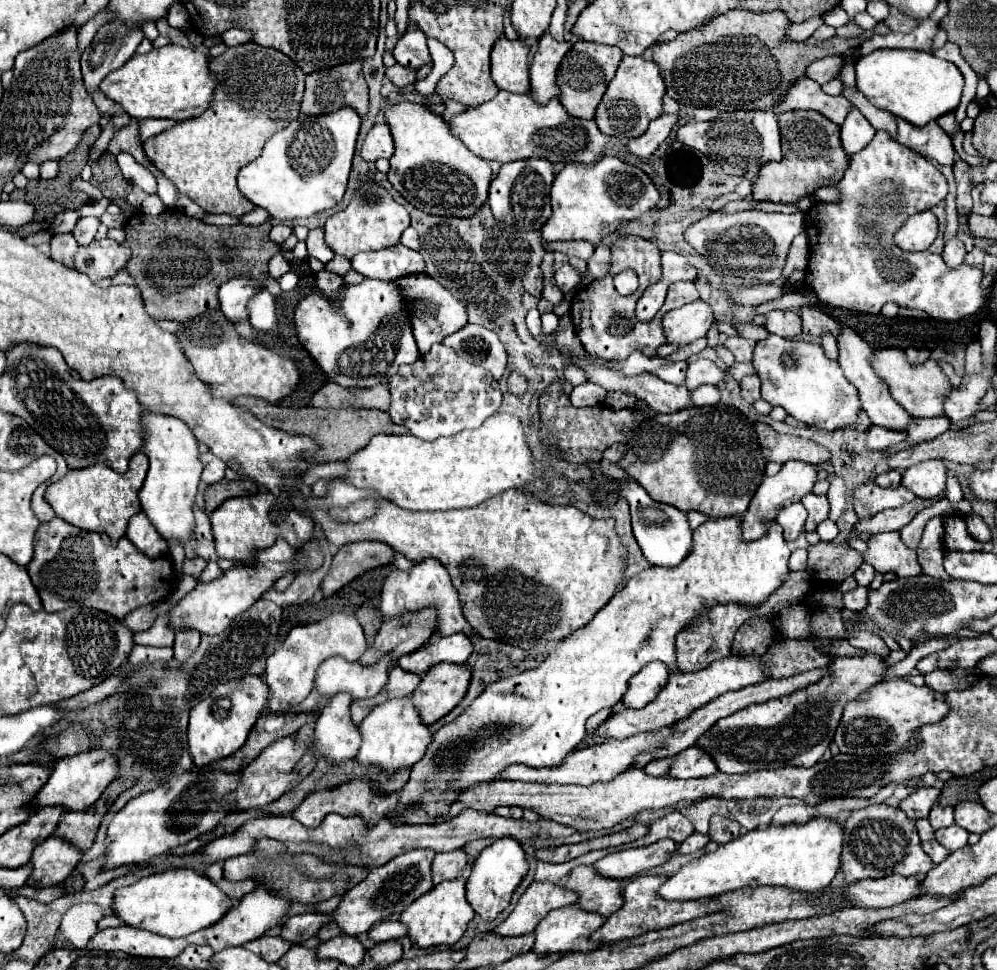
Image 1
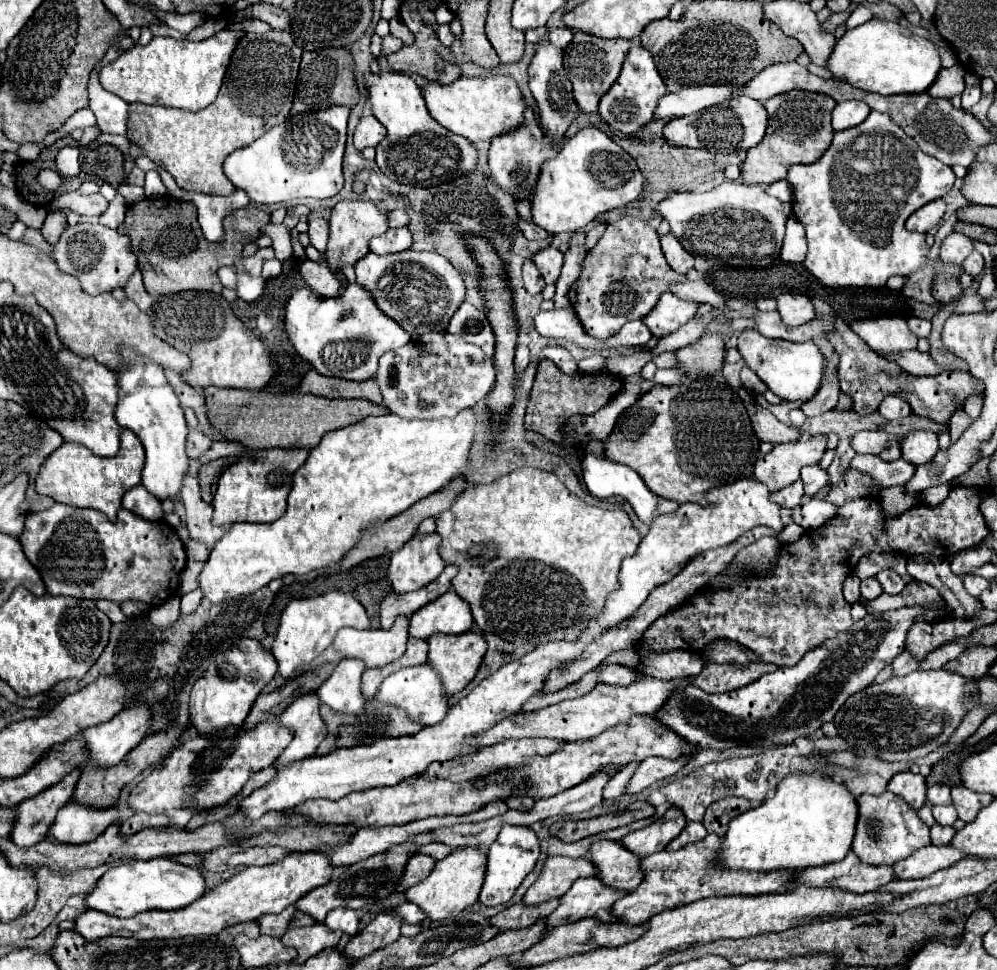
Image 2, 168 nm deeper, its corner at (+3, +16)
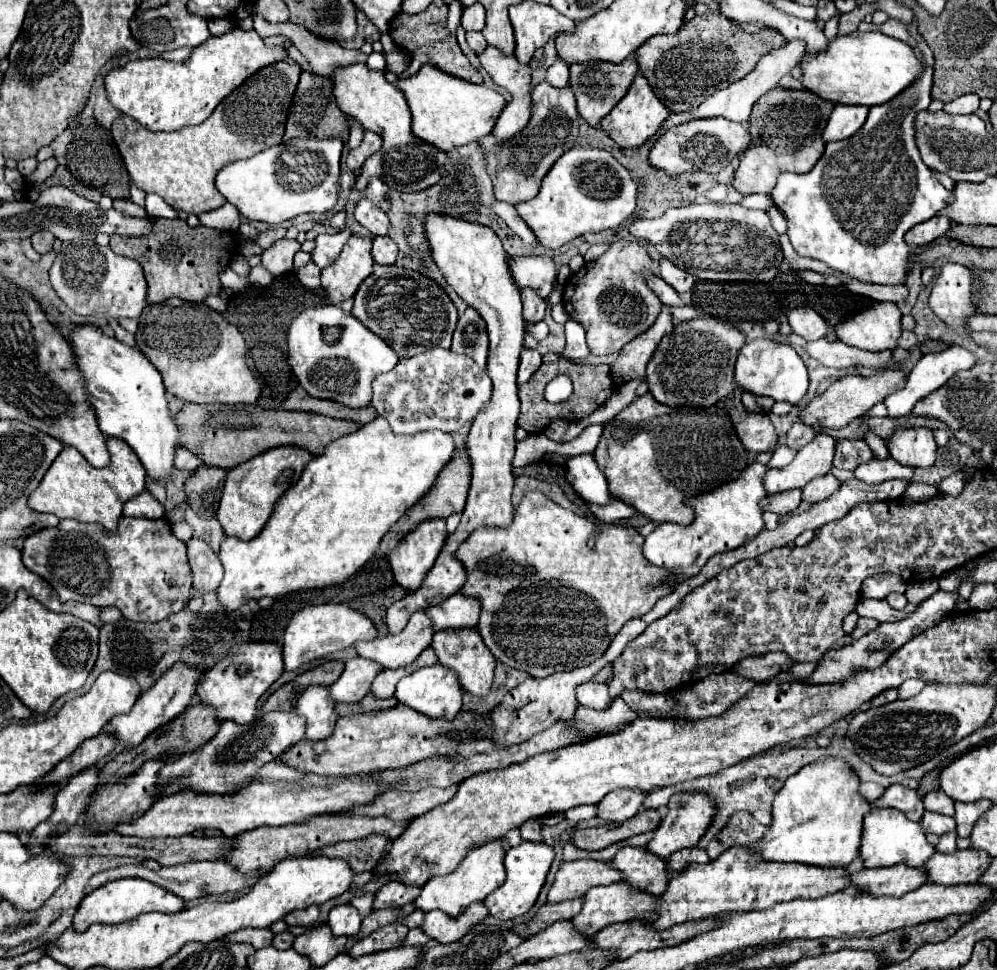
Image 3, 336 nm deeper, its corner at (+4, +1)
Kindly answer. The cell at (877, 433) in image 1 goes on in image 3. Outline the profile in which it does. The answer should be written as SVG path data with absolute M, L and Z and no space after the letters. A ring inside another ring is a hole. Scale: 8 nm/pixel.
M951 345L939 353L927 353L921 357L921 361L911 369L909 373L909 379L907 379L907 385L901 389L901 391L895 391L893 395L889 395L885 399L885 405L889 409L889 417L901 417L901 415L907 415L913 405L921 399L921 397L927 397L931 391L939 389L945 381L949 381L957 371L967 371L967 369L973 369L977 365L977 357L965 349L965 347L959 347L959 345Z

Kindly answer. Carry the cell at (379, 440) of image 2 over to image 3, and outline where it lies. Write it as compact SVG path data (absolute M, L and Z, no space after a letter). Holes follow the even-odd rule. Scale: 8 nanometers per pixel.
M375 417L355 433L335 439L323 455L305 467L299 483L275 501L275 511L255 539L241 541L237 537L225 537L221 541L219 559L225 567L225 577L217 589L219 603L227 609L237 609L251 599L281 597L301 589L321 589L347 581L373 557L389 527L433 487L453 451L455 443L449 433L419 431L417 435L401 437L391 431L383 417Z

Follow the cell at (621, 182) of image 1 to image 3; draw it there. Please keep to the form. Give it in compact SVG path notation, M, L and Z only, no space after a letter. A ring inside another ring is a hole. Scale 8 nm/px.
M573 147L557 159L541 183L539 195L531 201L519 203L515 209L519 217L535 233L537 241L549 249L559 249L571 239L587 231L613 229L635 211L637 187L629 171L603 149Z

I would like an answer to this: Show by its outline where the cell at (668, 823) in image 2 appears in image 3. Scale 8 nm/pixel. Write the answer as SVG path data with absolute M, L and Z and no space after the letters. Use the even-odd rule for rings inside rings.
M681 791L681 793L675 793L669 799L669 813L665 815L663 823L657 827L655 837L649 841L647 849L651 853L661 855L663 859L667 859L675 851L697 847L697 843L701 841L701 837L711 827L713 815L715 815L715 799L711 795L705 795L701 791L691 791L691 793L689 791Z

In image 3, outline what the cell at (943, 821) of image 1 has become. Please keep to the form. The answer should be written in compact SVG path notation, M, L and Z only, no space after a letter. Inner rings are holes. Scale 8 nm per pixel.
M929 791L925 797L923 797L923 803L925 803L925 809L927 811L933 811L933 813L941 813L941 815L953 815L955 809L953 809L953 799L947 797L943 791Z

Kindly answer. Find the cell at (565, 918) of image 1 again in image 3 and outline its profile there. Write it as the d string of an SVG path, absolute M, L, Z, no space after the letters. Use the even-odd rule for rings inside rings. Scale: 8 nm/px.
M625 881L607 885L607 887L599 885L599 887L593 887L587 891L587 895L583 897L583 909L579 915L575 915L573 923L581 933L593 937L593 935L597 935L597 931L601 931L613 923L625 923L625 921L633 921L633 919L649 921L649 911L653 911L655 901L657 901L657 895L645 895L643 891L633 891L633 887L629 887Z

